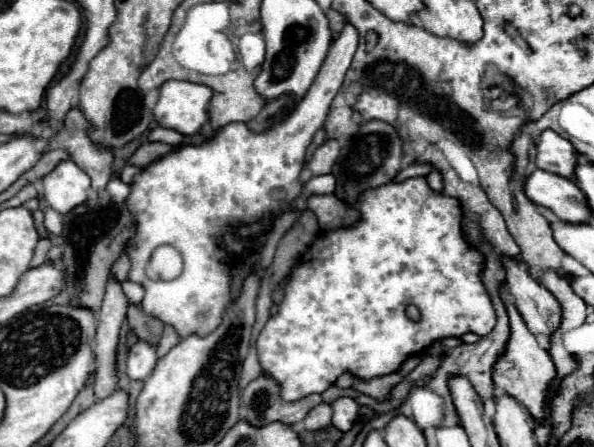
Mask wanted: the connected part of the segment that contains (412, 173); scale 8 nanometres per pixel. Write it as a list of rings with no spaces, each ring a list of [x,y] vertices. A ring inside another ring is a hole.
[[[413,163],[413,165],[405,167],[405,169],[401,169],[393,181],[399,183],[399,181],[405,181],[405,179],[409,179],[409,177],[425,177],[431,169],[433,169],[431,165],[419,165],[419,163]]]

